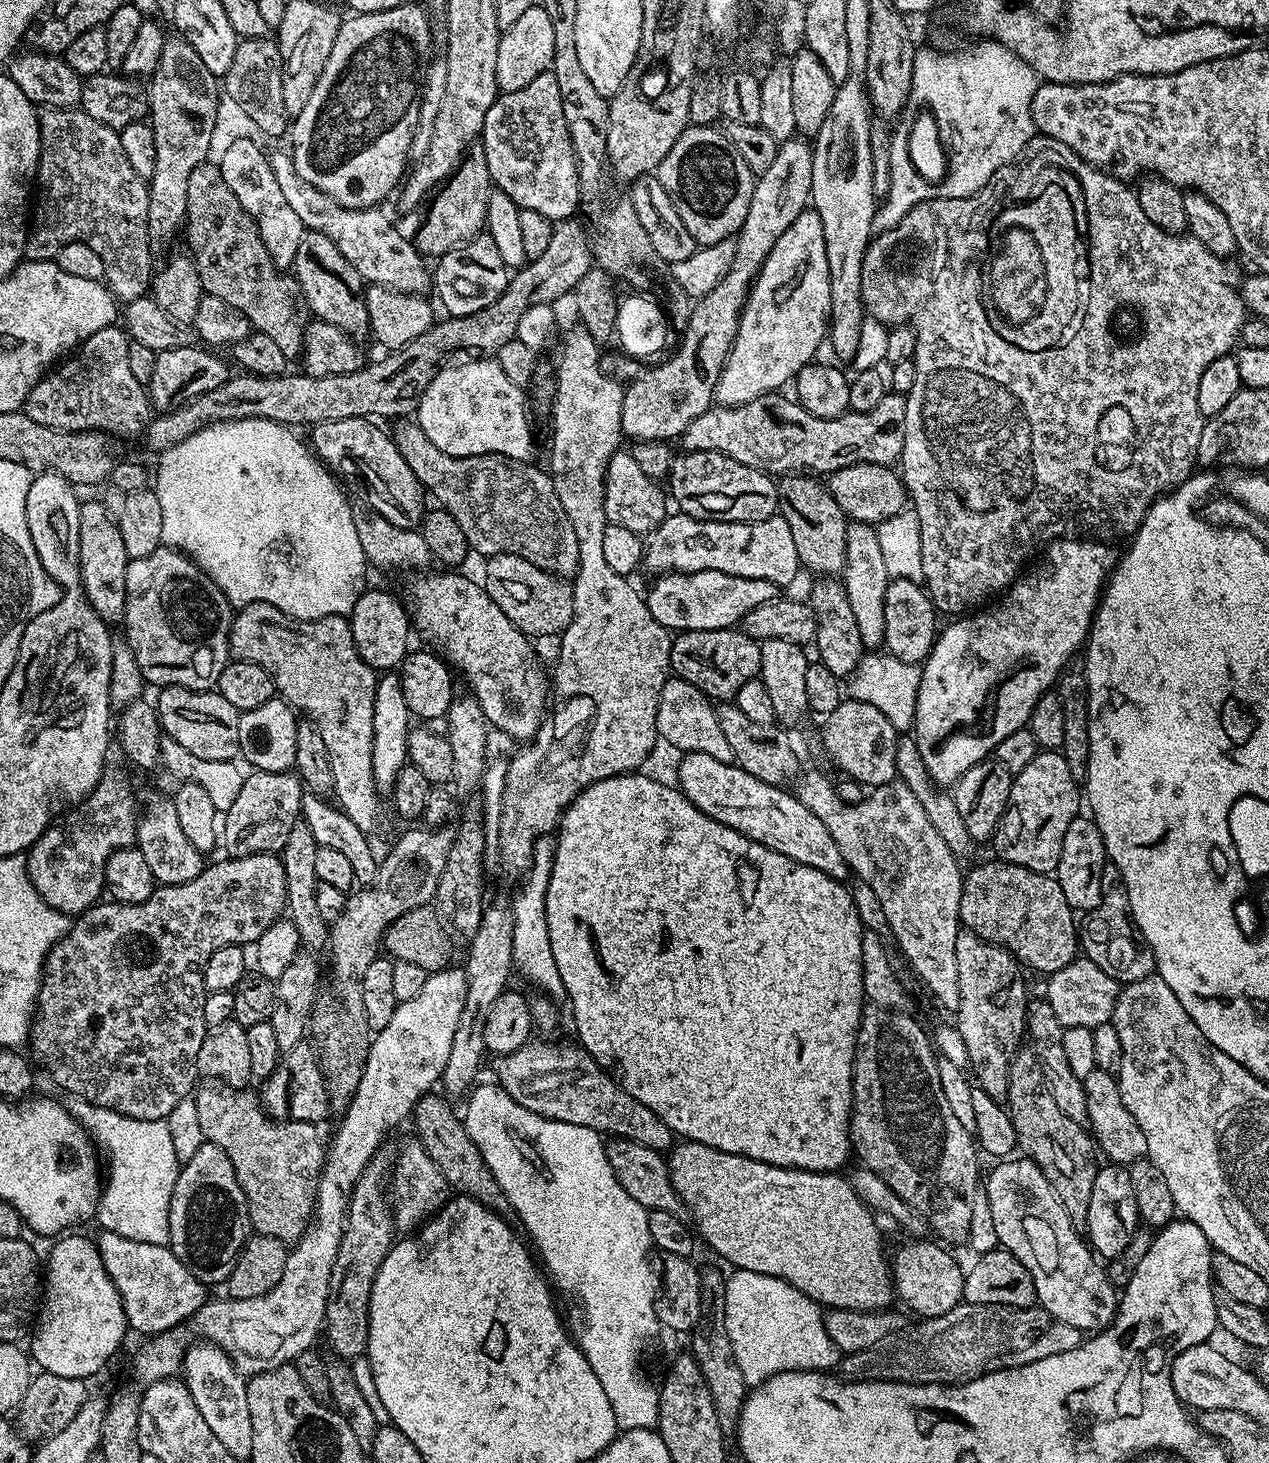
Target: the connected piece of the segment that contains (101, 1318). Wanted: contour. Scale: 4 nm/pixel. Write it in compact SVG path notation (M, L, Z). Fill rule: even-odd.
M64 1236L54 1243L51 1256L46 1260L46 1279L42 1284L42 1307L32 1336L31 1359L40 1372L58 1374L58 1378L74 1378L87 1381L88 1376L100 1372L108 1359L120 1348L124 1335L129 1335L128 1319L122 1306L122 1298L106 1270L96 1248L95 1239L84 1236Z

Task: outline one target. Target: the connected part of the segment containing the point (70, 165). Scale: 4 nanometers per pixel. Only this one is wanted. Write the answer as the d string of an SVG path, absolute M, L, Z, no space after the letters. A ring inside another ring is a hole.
M40 108L38 115L38 191L25 257L55 260L62 246L82 242L102 258L103 283L117 301L138 299L151 289L154 275L154 249L148 242L148 186L126 162L119 131L76 108Z

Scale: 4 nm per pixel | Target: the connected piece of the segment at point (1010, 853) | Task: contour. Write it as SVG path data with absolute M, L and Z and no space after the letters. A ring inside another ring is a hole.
M1040 750L1020 772L1015 773L1008 799L1008 809L1000 820L994 837L999 859L1035 872L1055 873L1062 854L1066 826L1082 808L1082 792L1066 766L1066 758L1056 750Z

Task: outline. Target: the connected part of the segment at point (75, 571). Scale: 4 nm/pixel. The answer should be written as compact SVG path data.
M42 472L33 479L30 494L26 496L26 518L34 548L46 574L60 585L63 592L74 592L70 590L70 582L76 582L80 577L78 518L82 500L81 497L76 497L76 492L73 484L58 473Z

